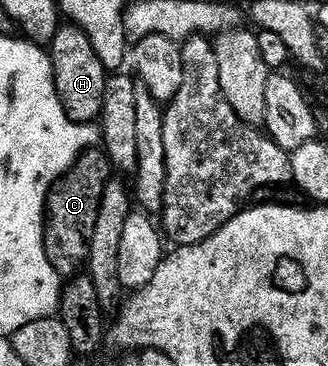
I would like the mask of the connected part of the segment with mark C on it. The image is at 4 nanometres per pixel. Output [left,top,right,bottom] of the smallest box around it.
[43,149,113,281]

